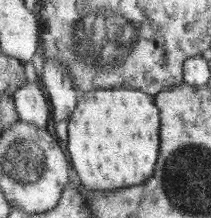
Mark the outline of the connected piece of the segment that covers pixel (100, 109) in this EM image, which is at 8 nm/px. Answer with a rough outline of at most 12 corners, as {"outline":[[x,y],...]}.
{"outline":[[138,89],[79,93],[64,147],[83,187],[154,176],[162,118]]}

